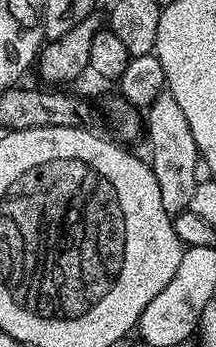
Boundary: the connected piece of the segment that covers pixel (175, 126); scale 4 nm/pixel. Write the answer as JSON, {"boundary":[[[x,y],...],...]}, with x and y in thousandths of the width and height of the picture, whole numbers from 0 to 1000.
{"boundary":[[[764,262],[727,274],[671,317],[671,395],[676,383],[681,418],[699,427],[690,473],[708,504],[727,504],[727,542],[745,548],[745,597],[796,620],[852,614],[875,602],[875,573],[894,573],[894,539],[912,539],[903,487],[926,447],[894,378],[875,378],[875,352],[792,268]]]}

